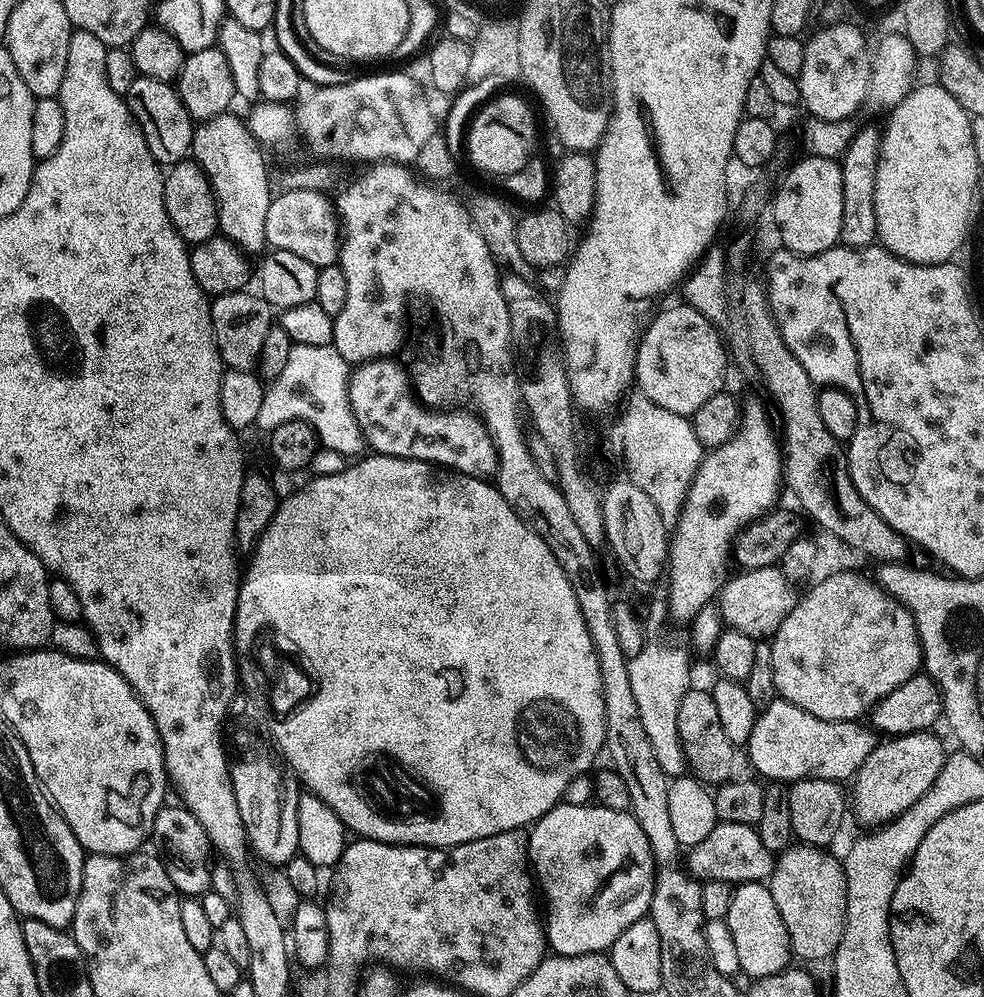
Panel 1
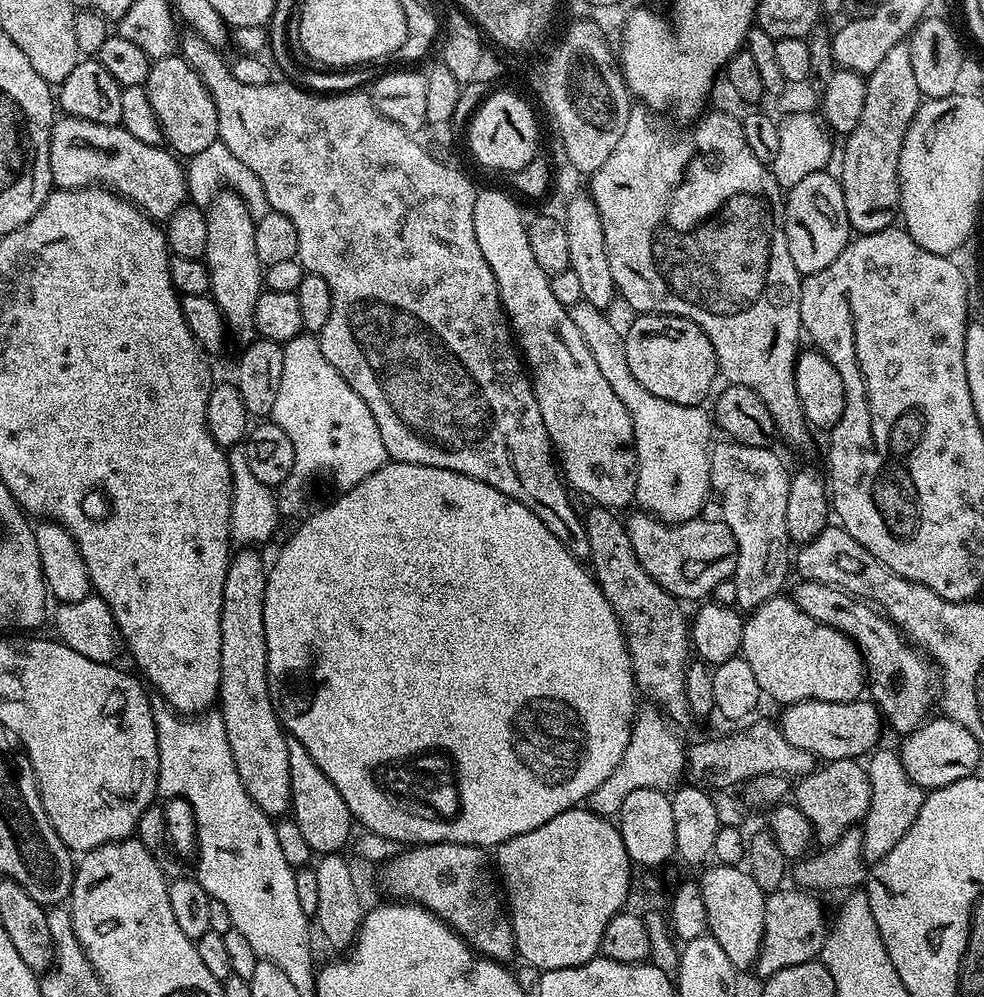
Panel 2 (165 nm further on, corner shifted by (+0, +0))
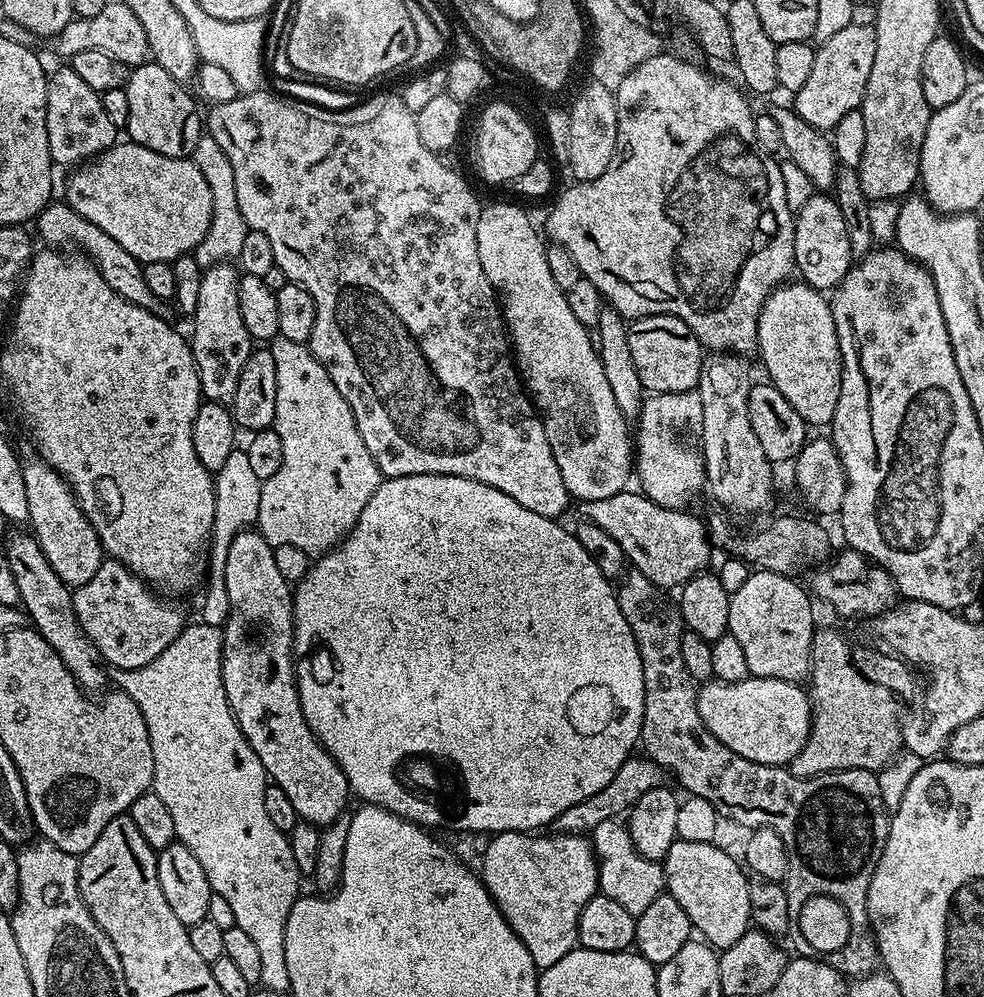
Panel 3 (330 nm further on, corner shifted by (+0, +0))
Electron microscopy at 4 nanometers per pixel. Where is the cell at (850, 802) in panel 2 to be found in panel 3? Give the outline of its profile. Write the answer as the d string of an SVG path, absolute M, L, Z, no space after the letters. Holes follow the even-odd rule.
M629 567L620 576L615 589L616 601L622 610L622 618L630 625L634 642L638 642L638 654L642 658L642 678L644 679L644 713L640 727L639 743L644 744L643 755L664 768L665 773L676 775L676 780L689 796L706 798L725 821L733 820L744 830L769 828L782 838L788 851L788 874L782 885L789 898L789 914L792 918L802 914L802 906L815 896L829 896L842 906L850 918L850 938L840 952L831 952L826 963L834 966L845 978L859 978L877 971L877 950L873 933L868 923L868 891L870 878L882 858L882 850L888 837L889 809L882 802L882 790L878 786L878 775L866 770L851 768L827 772L821 776L796 776L787 767L774 764L750 762L734 754L702 722L696 709L697 685L682 662L682 634L685 632L684 619L675 603L667 600L665 593L656 587L646 574Z

